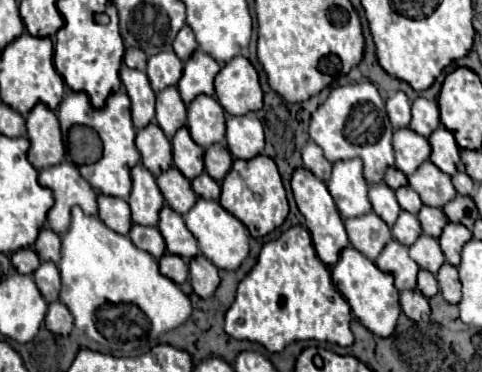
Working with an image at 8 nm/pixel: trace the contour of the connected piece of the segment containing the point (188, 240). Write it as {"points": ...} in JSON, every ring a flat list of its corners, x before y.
{"points":[[167,205,159,211,159,231,169,253,179,255,185,261,193,259,199,253,195,237,191,235,191,231,187,231,187,227,183,227,183,217]]}

